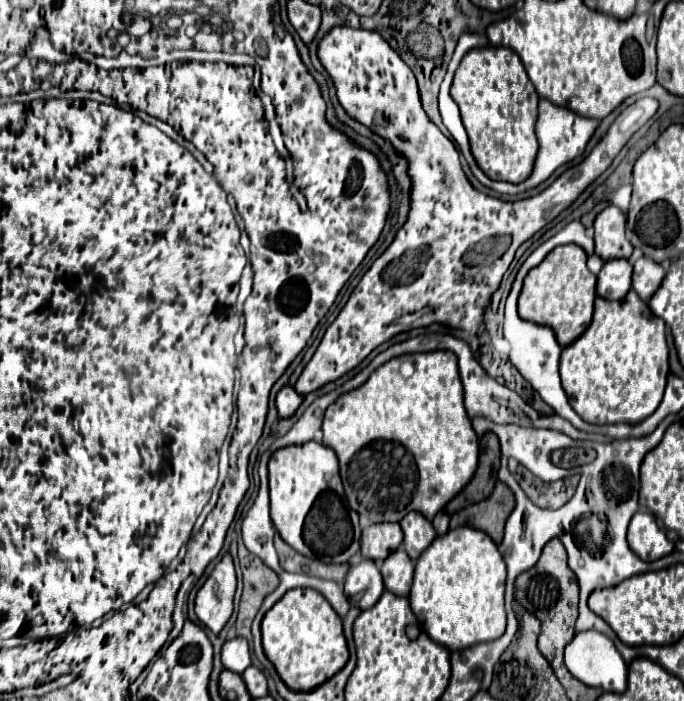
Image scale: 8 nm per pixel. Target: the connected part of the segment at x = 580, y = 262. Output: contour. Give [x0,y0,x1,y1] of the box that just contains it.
[519,244,595,346]

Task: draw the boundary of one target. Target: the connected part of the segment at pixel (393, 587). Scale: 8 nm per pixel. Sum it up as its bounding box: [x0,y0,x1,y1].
[381,548,413,596]

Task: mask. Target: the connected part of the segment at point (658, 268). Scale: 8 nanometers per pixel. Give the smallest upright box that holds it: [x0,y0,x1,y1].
[633,256,665,302]

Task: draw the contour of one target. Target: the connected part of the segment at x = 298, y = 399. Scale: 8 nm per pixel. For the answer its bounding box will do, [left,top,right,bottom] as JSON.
[277,386,303,418]

